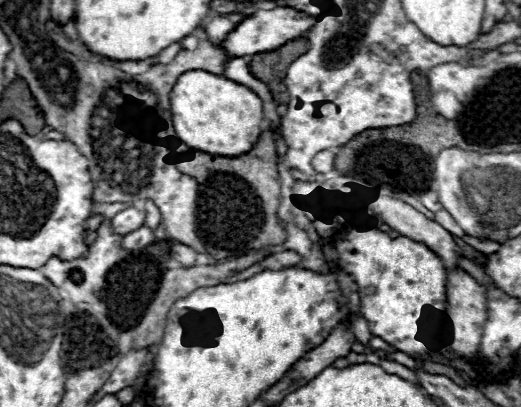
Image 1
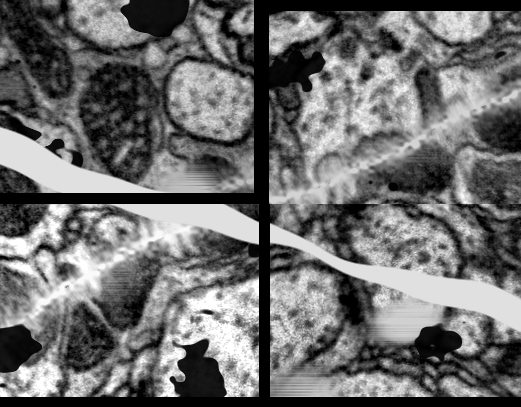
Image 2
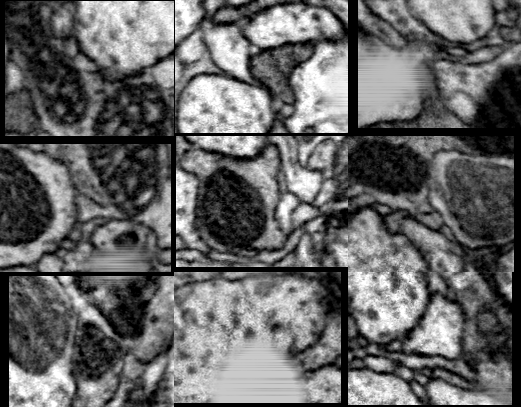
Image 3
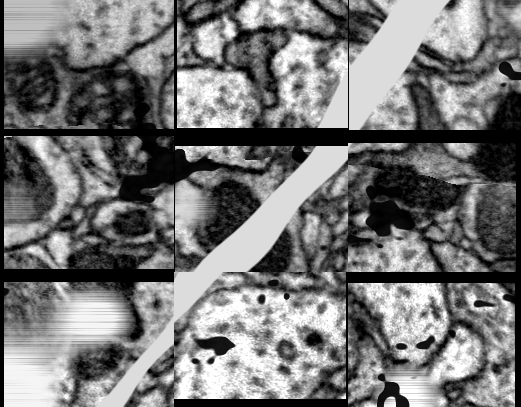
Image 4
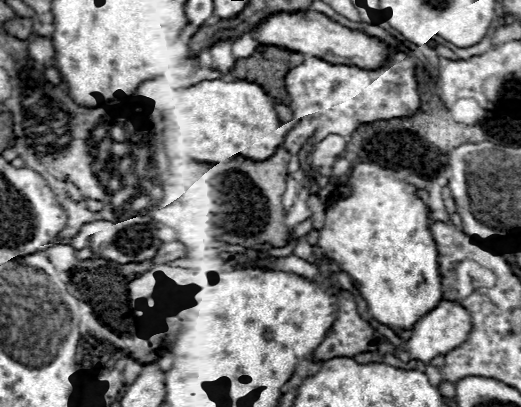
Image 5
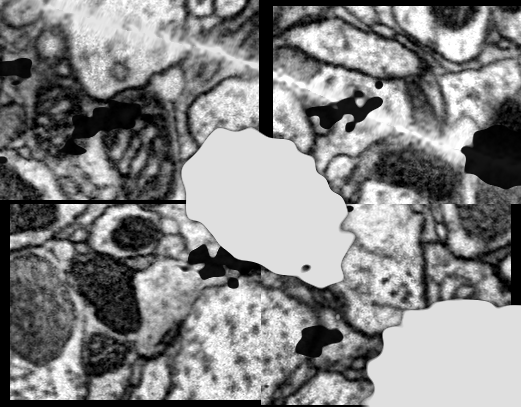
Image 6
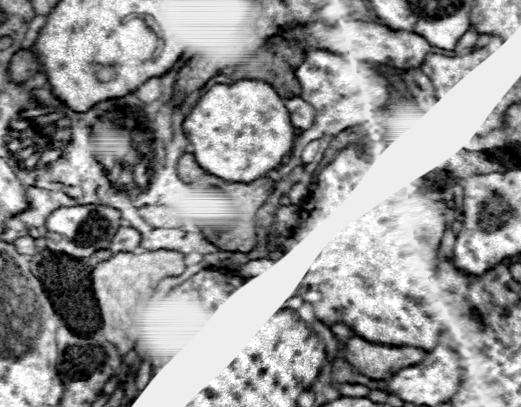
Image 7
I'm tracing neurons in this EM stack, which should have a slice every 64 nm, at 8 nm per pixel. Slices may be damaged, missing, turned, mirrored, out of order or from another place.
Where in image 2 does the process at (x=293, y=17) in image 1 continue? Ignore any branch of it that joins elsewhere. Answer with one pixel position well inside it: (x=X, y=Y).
(x=290, y=28)

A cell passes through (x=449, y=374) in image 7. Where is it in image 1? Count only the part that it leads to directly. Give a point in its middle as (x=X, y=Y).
(x=465, y=319)

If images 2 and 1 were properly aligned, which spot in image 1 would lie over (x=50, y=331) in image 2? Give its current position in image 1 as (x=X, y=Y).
(x=51, y=338)

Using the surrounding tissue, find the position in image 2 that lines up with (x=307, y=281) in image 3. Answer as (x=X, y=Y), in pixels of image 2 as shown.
(x=324, y=277)

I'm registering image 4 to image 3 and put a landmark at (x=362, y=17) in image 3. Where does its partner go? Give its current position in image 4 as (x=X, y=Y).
(x=325, y=4)

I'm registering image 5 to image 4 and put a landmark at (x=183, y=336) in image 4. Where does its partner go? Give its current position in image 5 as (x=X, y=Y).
(x=179, y=341)

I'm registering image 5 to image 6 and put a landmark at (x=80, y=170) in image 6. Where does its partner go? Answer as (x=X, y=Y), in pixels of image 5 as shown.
(x=66, y=184)

